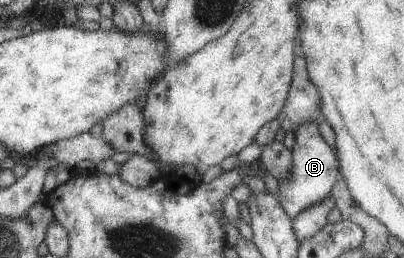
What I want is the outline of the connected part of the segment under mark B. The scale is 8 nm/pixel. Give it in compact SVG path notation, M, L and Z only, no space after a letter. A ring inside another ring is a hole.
M317 121L299 125L295 136L295 144L292 149L293 165L287 172L287 177L281 179L278 183L279 189L277 189L276 196L281 207L285 209L285 213L291 219L299 215L301 211L305 211L307 207L327 199L332 187L342 178L337 150L325 142L319 131L319 123Z

